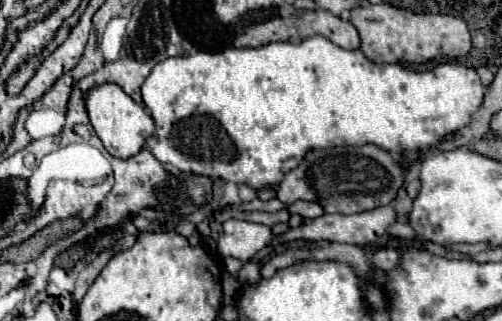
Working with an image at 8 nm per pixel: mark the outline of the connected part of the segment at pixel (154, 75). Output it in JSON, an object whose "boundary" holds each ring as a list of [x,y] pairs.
{"boundary":[[[309,36],[303,38],[301,42],[269,42],[267,46],[259,48],[225,48],[221,52],[195,52],[195,54],[183,54],[183,56],[173,56],[163,62],[159,62],[151,74],[145,78],[141,86],[141,96],[143,104],[151,112],[151,118],[155,122],[155,134],[147,138],[147,150],[163,164],[171,164],[175,170],[181,172],[195,172],[195,174],[205,174],[205,176],[219,176],[225,182],[235,182],[235,184],[247,184],[255,190],[267,188],[267,186],[277,186],[281,178],[297,168],[305,154],[309,150],[317,148],[333,148],[341,144],[351,144],[351,146],[363,146],[363,144],[375,144],[381,146],[387,152],[401,152],[401,150],[411,150],[411,148],[433,148],[441,138],[447,134],[459,130],[461,126],[469,124],[471,114],[479,108],[483,100],[483,84],[479,82],[479,76],[473,68],[467,68],[463,64],[453,64],[453,62],[443,62],[437,64],[431,70],[425,72],[415,72],[407,70],[399,64],[375,64],[371,62],[359,48],[357,50],[343,50],[325,36]]]}

